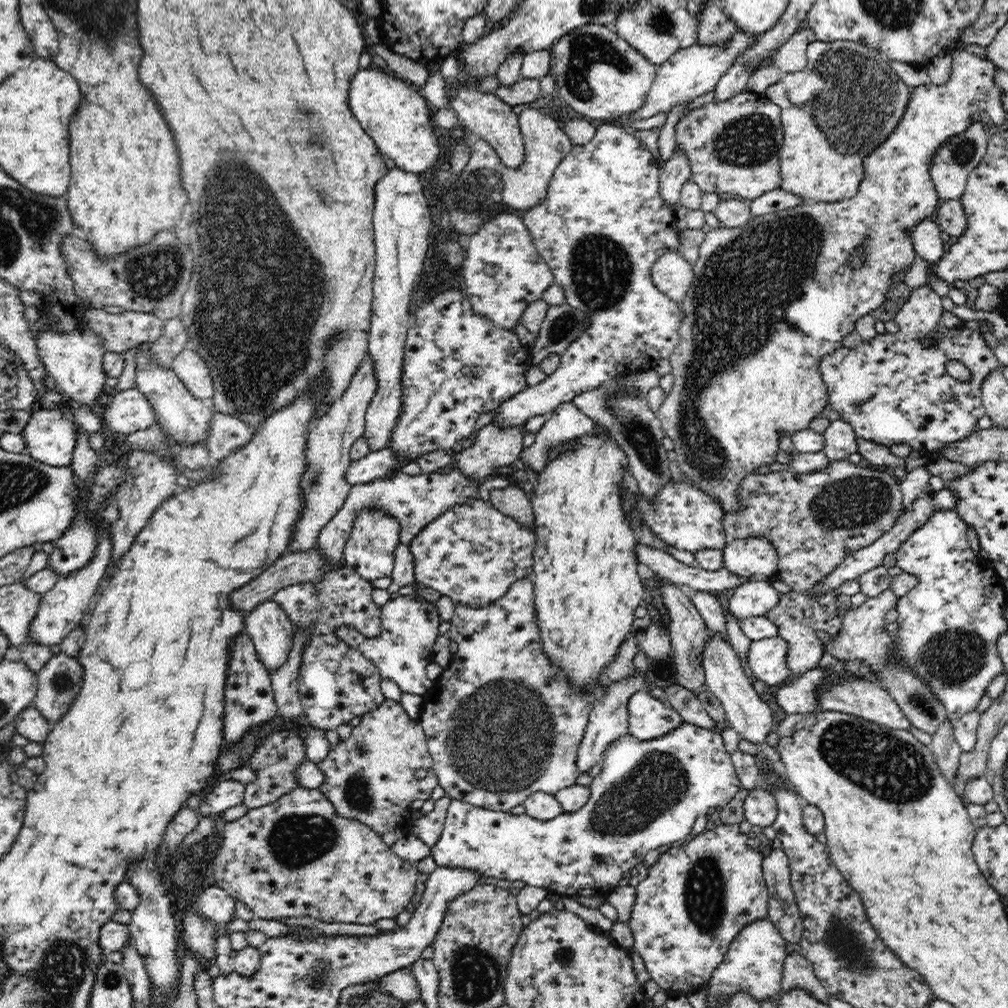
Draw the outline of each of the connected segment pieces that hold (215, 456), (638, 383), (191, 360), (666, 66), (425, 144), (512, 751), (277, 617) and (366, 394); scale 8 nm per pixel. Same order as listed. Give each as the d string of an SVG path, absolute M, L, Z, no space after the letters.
M214 412L206 445L210 449L212 462L226 457L230 451L245 445L256 432L254 426L231 414Z
M650 369L629 374L622 381L612 381L598 388L586 390L573 398L574 405L599 427L604 427L609 439L622 449L630 472L637 480L639 492L647 498L654 498L654 494L658 494L658 490L670 480L671 476L667 450L662 445L666 435L660 419L648 407L648 392L658 387L658 380L660 375L657 370Z
M191 348L182 350L174 357L171 369L194 397L204 400L214 396L212 375L208 365L196 351Z
M736 31L727 45L698 45L696 43L690 48L679 50L673 54L668 61L660 65L660 72L656 75L652 86L646 97L646 102L632 112L633 120L644 120L655 117L660 113L670 114L675 108L686 108L692 101L696 100L713 90L721 76L734 64L736 56L756 40L756 37L748 37L742 31Z
M374 64L366 67L360 66L348 84L347 104L364 132L373 138L381 154L388 154L388 158L394 161L397 168L417 174L436 164L440 156L438 137L434 132L434 124L430 120L430 112L424 106L422 97L416 90L412 89L412 83L400 79L390 71L380 69Z
M530 577L518 580L510 590L496 602L492 604L474 608L464 605L456 605L448 637L456 642L458 650L453 656L451 664L442 670L442 675L433 682L432 688L424 695L422 712L418 718L419 725L423 728L426 735L427 749L433 758L433 767L436 776L440 781L439 785L444 788L446 794L451 799L462 799L476 805L477 807L486 807L494 811L509 812L515 806L521 805L531 794L542 792L555 795L559 790L573 786L579 777L576 769L576 754L578 746L583 738L586 725L593 707L595 706L594 693L591 695L580 695L578 691L570 689L566 674L553 666L543 652L540 629L536 609L534 608L533 581Z
M276 601L263 602L254 610L249 611L245 618L245 630L252 643L254 643L258 659L270 676L278 668L286 666L286 661L290 658L290 652L294 650L295 631L290 619L284 613L284 609Z
M368 354L363 358L358 370L350 379L350 386L346 392L332 400L327 412L318 417L312 430L308 433L307 442L307 471L301 480L301 489L305 494L305 507L303 508L299 523L296 525L289 551L310 550L317 544L317 538L323 526L342 508L342 502L352 486L346 480L351 458L350 449L354 441L361 438L365 432L365 412L370 400L376 392L376 377L372 359Z

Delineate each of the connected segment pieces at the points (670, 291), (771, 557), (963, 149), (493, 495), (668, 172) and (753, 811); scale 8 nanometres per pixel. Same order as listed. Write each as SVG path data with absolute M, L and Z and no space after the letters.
M677 251L662 254L650 268L652 283L668 298L676 302L685 300L693 278L692 262Z
M764 538L733 540L723 548L722 558L724 567L736 577L767 580L773 578L777 572L776 549Z
M975 122L966 130L962 130L960 134L946 138L946 142L942 142L942 145L934 150L929 174L940 199L959 200L964 195L970 174L980 166L985 158L990 134L991 130L982 122Z
M508 486L500 489L492 489L488 493L488 500L502 514L517 518L518 522L532 524L535 522L535 514L528 500L529 494L518 486Z
M676 146L670 158L662 163L661 168L660 195L666 205L672 206L679 202L681 190L691 178L690 159L679 146Z
M758 786L748 792L743 802L744 818L751 826L771 826L777 817L777 802L772 793Z

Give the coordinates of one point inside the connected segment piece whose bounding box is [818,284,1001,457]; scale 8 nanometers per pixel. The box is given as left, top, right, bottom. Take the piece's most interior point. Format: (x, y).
(892, 390)

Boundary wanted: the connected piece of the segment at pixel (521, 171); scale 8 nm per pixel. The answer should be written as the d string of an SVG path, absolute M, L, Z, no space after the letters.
M524 110L519 116L519 127L524 141L525 162L518 169L505 170L502 197L503 202L511 208L526 212L546 200L554 172L572 146L570 137L558 127L552 117L546 116L542 111Z

